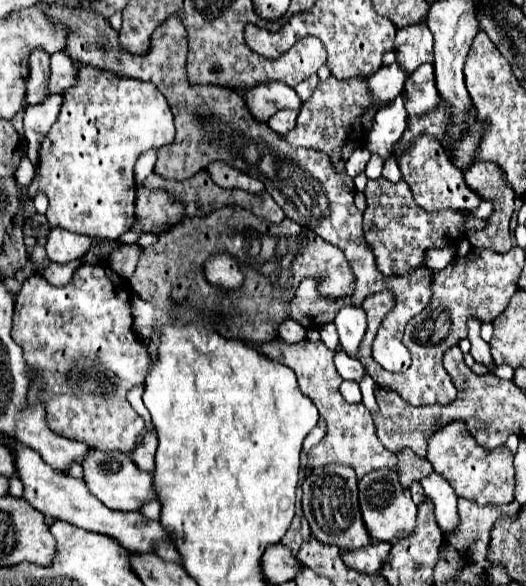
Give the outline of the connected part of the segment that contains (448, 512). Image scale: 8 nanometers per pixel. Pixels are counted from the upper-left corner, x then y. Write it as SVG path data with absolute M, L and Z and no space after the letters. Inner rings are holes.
M437 473L425 477L425 491L433 491L433 505L435 505L435 519L441 519L441 531L449 533L459 527L457 517L457 495L453 487Z

